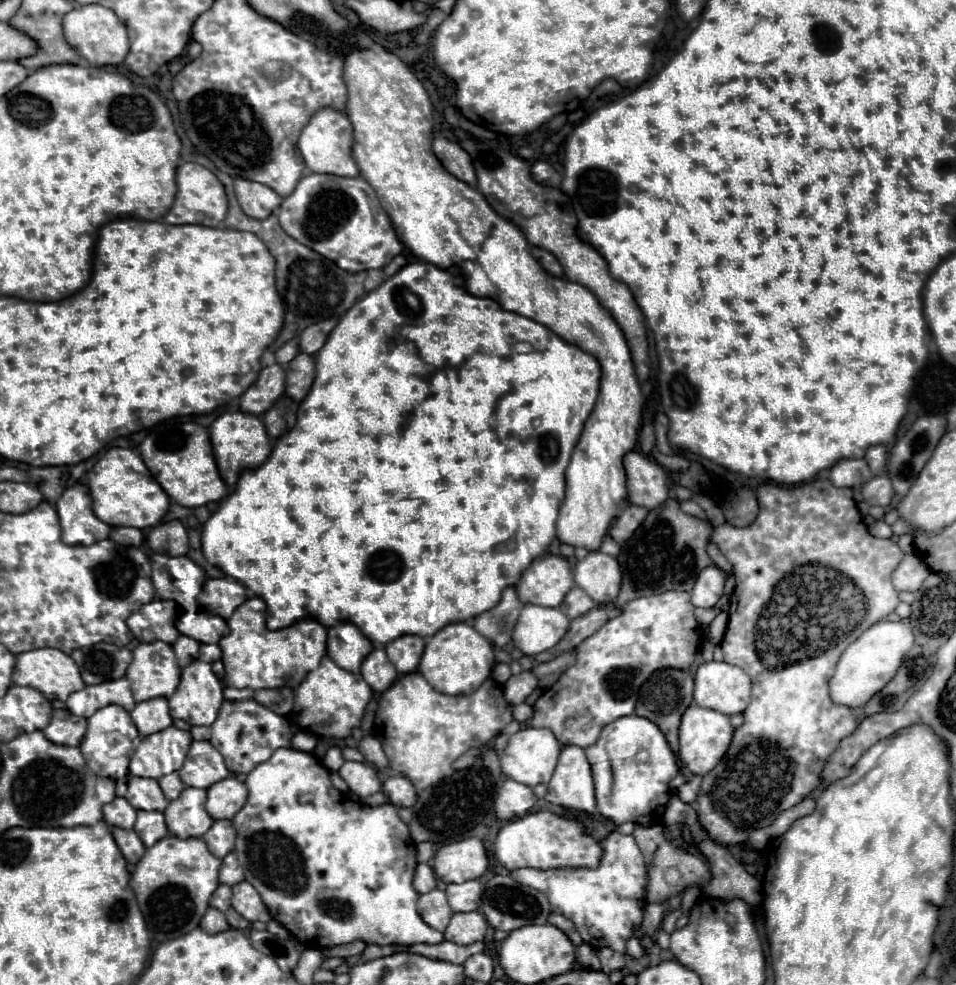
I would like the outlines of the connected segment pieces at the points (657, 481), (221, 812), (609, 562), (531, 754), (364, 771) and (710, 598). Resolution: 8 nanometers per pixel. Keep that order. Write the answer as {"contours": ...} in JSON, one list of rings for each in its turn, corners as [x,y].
{"contours":[[[[628,452],[624,456],[624,468],[628,474],[630,502],[634,502],[636,506],[646,506],[648,510],[666,502],[668,472],[660,464],[656,464],[656,460],[640,452]]],[[[228,776],[226,780],[220,780],[208,788],[206,812],[214,820],[232,820],[234,814],[246,804],[246,798],[246,784],[236,780],[236,776]]],[[[588,552],[584,560],[578,562],[574,580],[596,604],[614,602],[622,584],[622,570],[618,570],[618,560],[604,552]]],[[[522,728],[514,736],[510,736],[510,740],[508,740],[508,746],[506,746],[506,750],[504,750],[502,758],[500,758],[502,772],[508,778],[512,778],[516,782],[522,782],[522,784],[526,784],[530,788],[534,788],[540,782],[548,784],[552,774],[554,774],[560,750],[562,750],[562,744],[554,738],[552,730],[546,730],[546,728]]],[[[346,762],[338,774],[346,780],[350,792],[354,792],[360,798],[366,798],[374,792],[382,790],[382,782],[378,778],[376,768],[364,764],[364,762]]],[[[708,566],[692,588],[692,604],[698,608],[714,608],[722,596],[726,574],[718,566]]]]}

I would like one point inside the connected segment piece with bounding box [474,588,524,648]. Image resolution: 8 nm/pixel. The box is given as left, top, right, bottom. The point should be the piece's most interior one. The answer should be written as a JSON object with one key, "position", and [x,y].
{"position":[497,624]}

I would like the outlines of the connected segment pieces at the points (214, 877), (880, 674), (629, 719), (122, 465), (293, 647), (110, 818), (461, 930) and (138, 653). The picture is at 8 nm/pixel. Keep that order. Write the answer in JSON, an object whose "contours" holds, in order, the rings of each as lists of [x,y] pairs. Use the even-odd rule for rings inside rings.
{"contours":[[[[168,834],[146,850],[130,880],[130,888],[136,894],[138,906],[144,914],[146,926],[158,942],[178,938],[198,928],[208,900],[218,888],[218,870],[222,860],[210,854],[202,838],[178,838]]],[[[908,620],[876,622],[858,640],[854,640],[840,656],[836,672],[830,678],[832,702],[838,702],[840,706],[848,706],[848,708],[864,706],[874,694],[878,694],[896,676],[904,660],[904,654],[912,648],[912,644],[914,644],[914,634],[910,630]]],[[[624,716],[604,726],[596,744],[586,748],[596,784],[598,812],[616,824],[630,820],[650,824],[660,822],[660,816],[670,798],[668,782],[678,774],[676,758],[654,722],[640,716]]],[[[110,448],[88,472],[90,496],[94,502],[94,514],[110,526],[134,526],[134,528],[152,528],[168,512],[168,496],[154,482],[150,470],[142,458],[130,448]]],[[[248,598],[238,610],[230,616],[228,628],[230,634],[220,640],[222,662],[226,668],[226,686],[232,688],[296,688],[302,678],[320,666],[320,660],[326,656],[326,626],[306,618],[300,624],[294,624],[286,630],[268,630],[264,620],[266,604],[262,598]]],[[[114,798],[110,804],[104,806],[104,820],[110,826],[132,828],[136,822],[136,810],[124,798]]],[[[480,912],[454,914],[448,928],[444,930],[444,938],[456,944],[474,944],[484,940],[488,932],[488,922]]],[[[160,640],[138,644],[126,678],[130,678],[136,702],[158,696],[168,698],[180,682],[180,666],[176,664],[172,646]]]]}

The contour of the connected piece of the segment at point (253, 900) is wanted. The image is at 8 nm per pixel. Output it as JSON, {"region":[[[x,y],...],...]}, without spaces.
{"region":[[[240,882],[232,888],[232,908],[244,916],[248,922],[256,922],[256,920],[262,920],[262,922],[268,922],[272,916],[270,912],[266,910],[260,894],[254,890],[254,886],[250,886],[248,882]]]}

